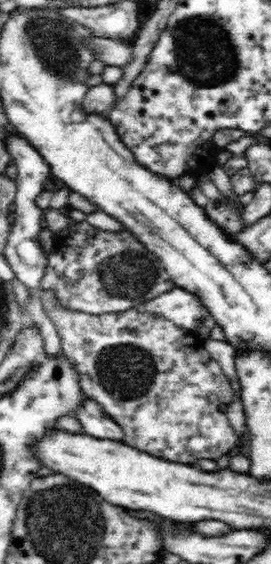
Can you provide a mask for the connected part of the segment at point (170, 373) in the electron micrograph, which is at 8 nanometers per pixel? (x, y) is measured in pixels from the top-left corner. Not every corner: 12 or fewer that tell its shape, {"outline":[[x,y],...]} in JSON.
{"outline":[[39,289],[83,392],[123,442],[235,452],[233,388],[198,332]]}

